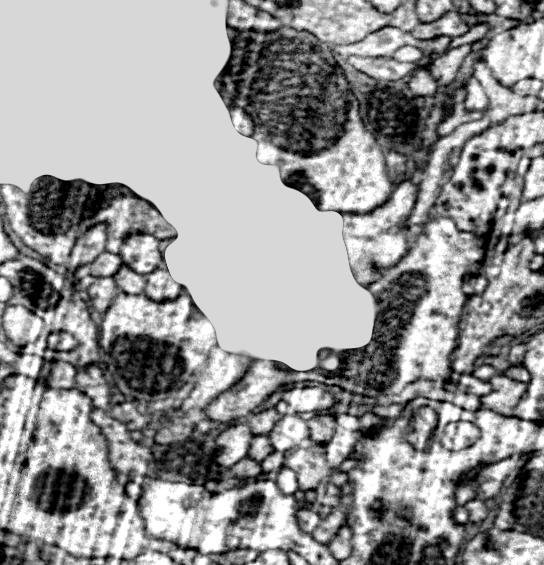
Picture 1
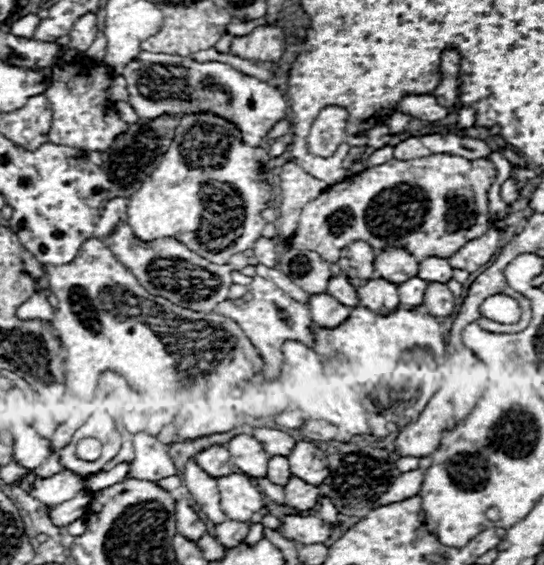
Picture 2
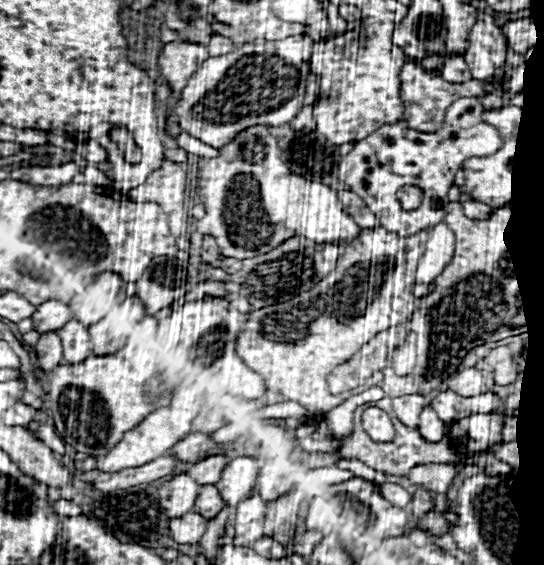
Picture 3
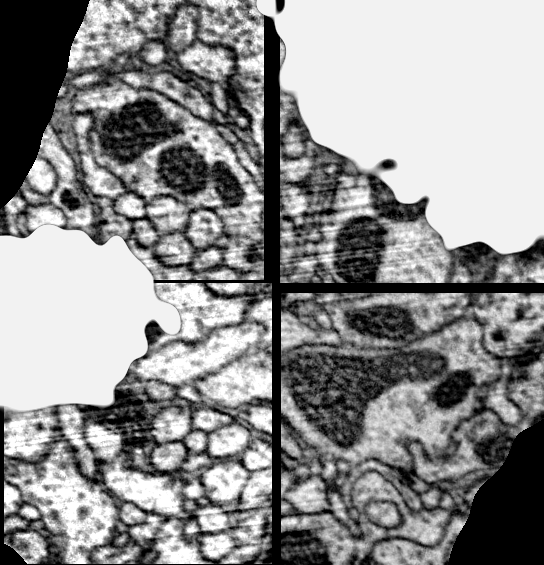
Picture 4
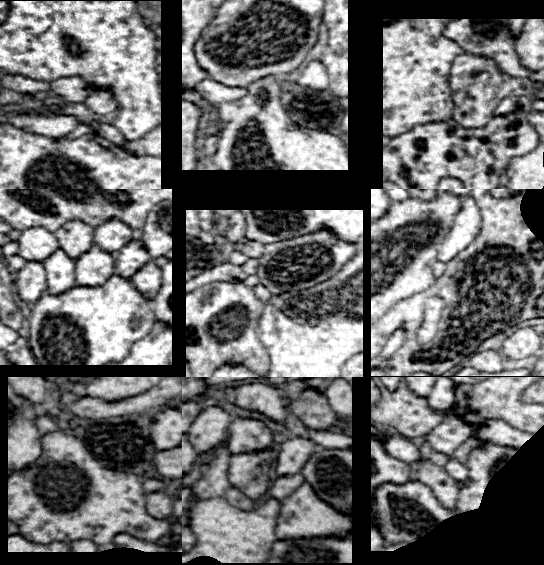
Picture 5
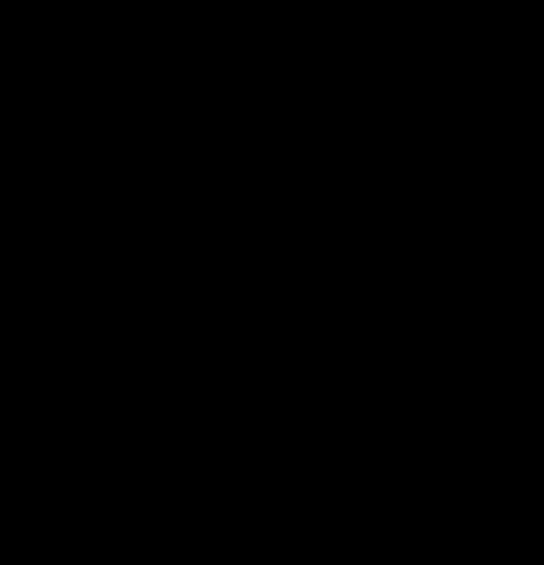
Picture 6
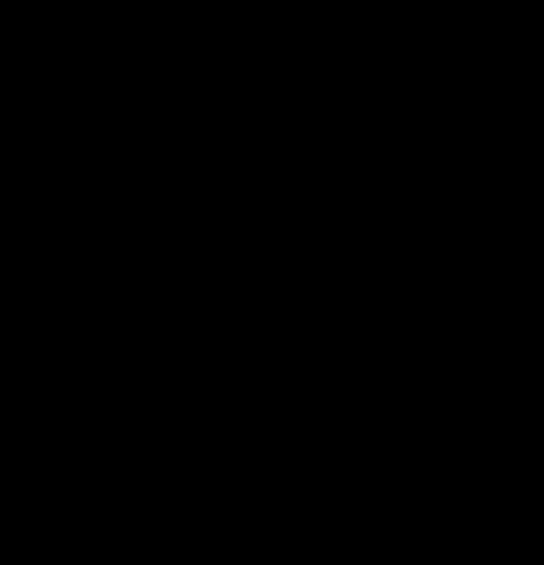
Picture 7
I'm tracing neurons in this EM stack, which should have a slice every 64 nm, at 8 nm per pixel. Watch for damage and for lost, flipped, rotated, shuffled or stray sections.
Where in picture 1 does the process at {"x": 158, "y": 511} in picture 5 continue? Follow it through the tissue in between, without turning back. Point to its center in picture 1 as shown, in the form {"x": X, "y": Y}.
{"x": 238, "y": 558}

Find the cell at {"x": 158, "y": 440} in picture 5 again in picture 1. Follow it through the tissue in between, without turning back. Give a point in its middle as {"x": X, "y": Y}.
{"x": 233, "y": 444}

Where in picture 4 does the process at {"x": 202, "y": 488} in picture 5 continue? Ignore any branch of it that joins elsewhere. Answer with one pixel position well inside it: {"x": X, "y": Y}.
{"x": 225, "y": 481}

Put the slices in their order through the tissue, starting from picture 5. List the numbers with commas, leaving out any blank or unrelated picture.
5, 3, 2, 4, 1

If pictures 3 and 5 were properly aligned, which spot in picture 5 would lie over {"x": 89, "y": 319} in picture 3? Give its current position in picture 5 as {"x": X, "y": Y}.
{"x": 75, "y": 246}

